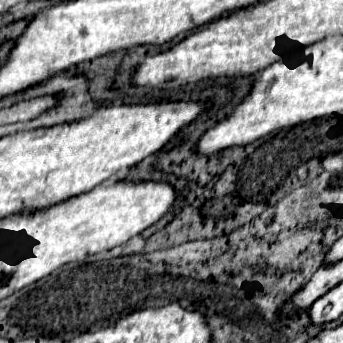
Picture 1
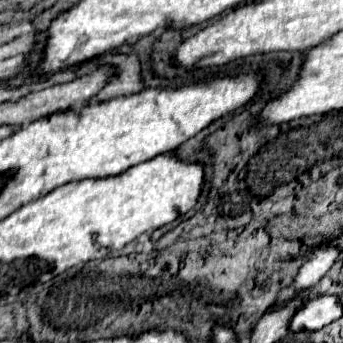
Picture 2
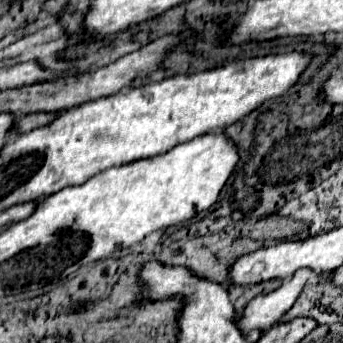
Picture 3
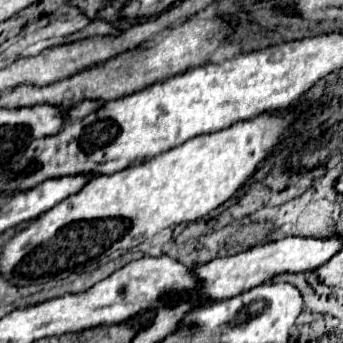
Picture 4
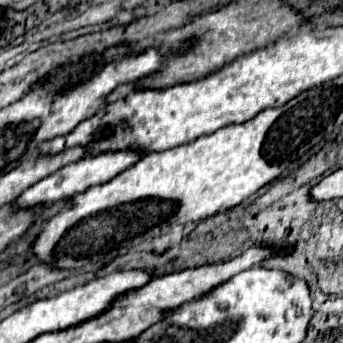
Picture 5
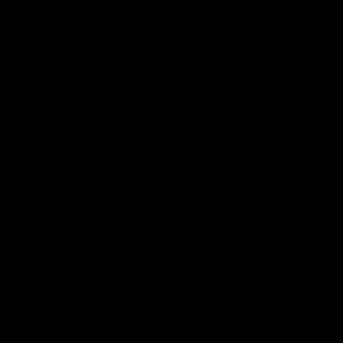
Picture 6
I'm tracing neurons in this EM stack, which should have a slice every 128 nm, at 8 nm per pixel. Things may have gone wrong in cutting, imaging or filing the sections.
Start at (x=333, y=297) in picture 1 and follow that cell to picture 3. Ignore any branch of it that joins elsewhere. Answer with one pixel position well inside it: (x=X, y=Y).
(x=279, y=339)

